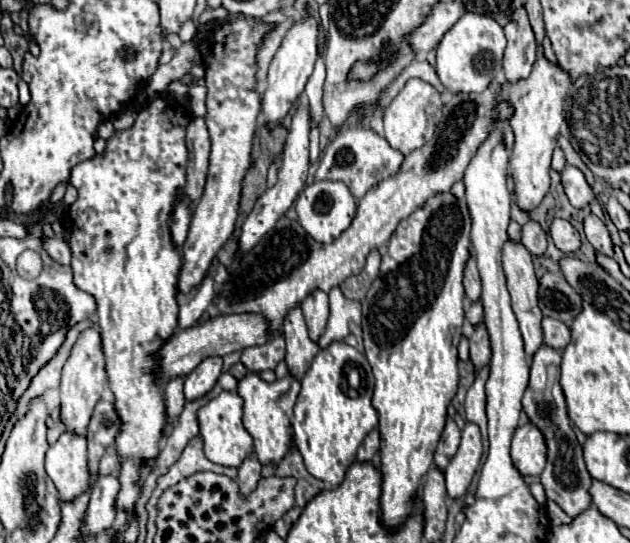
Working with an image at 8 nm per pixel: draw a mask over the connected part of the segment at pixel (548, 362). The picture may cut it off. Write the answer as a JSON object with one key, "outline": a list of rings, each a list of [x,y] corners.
{"outline":[[[541,346],[535,352],[533,362],[531,362],[529,386],[527,386],[525,396],[523,396],[523,410],[529,418],[529,422],[533,426],[537,426],[545,436],[547,466],[541,474],[541,484],[545,488],[547,500],[557,502],[565,514],[577,516],[577,512],[583,512],[591,506],[591,500],[589,500],[591,476],[585,468],[581,444],[577,442],[575,432],[569,426],[571,422],[569,422],[567,408],[565,408],[565,396],[563,396],[561,386],[559,386],[559,364],[561,364],[561,354],[553,352],[553,348]]]}

